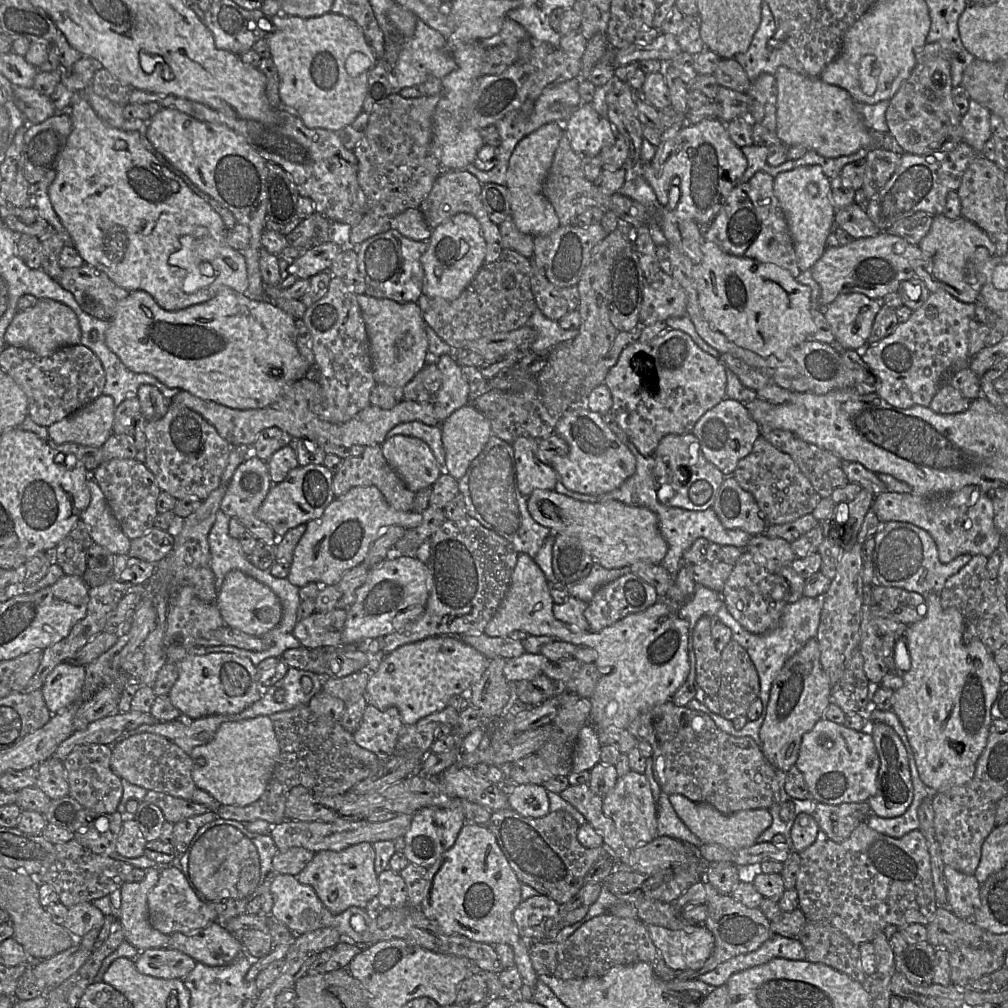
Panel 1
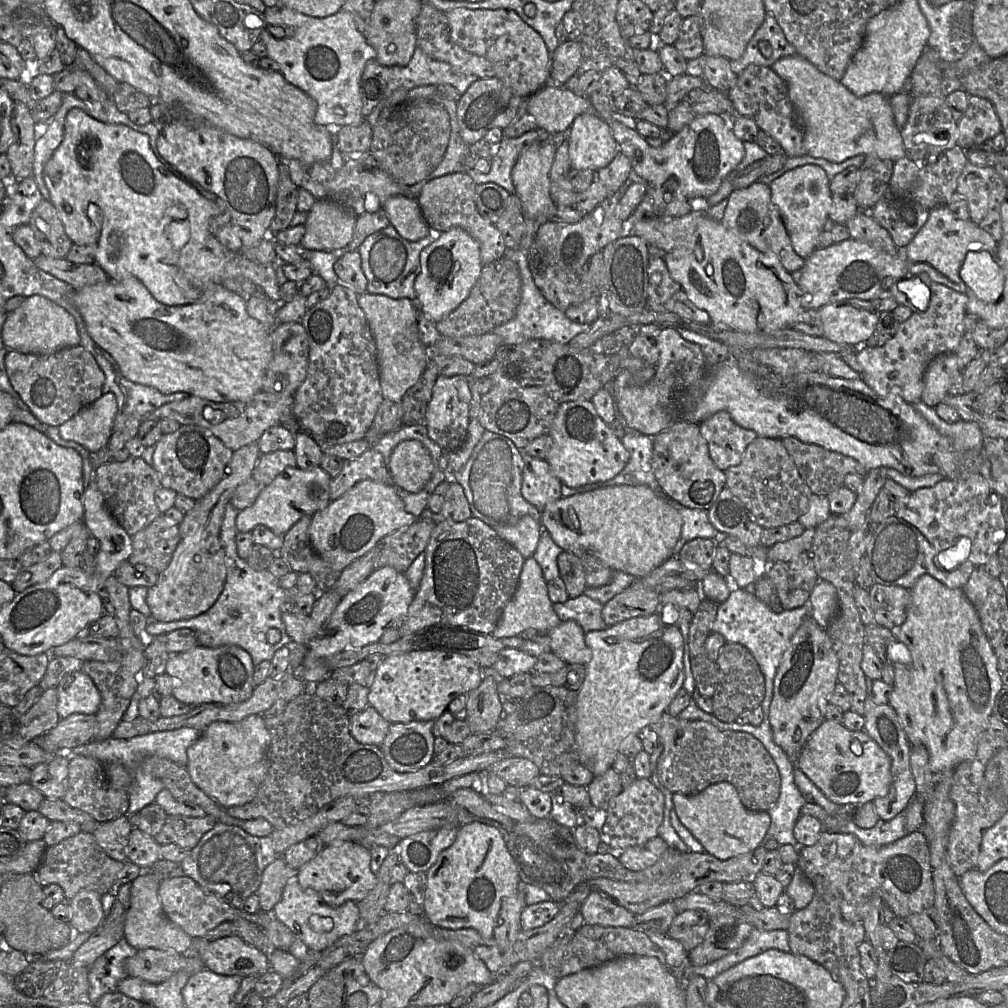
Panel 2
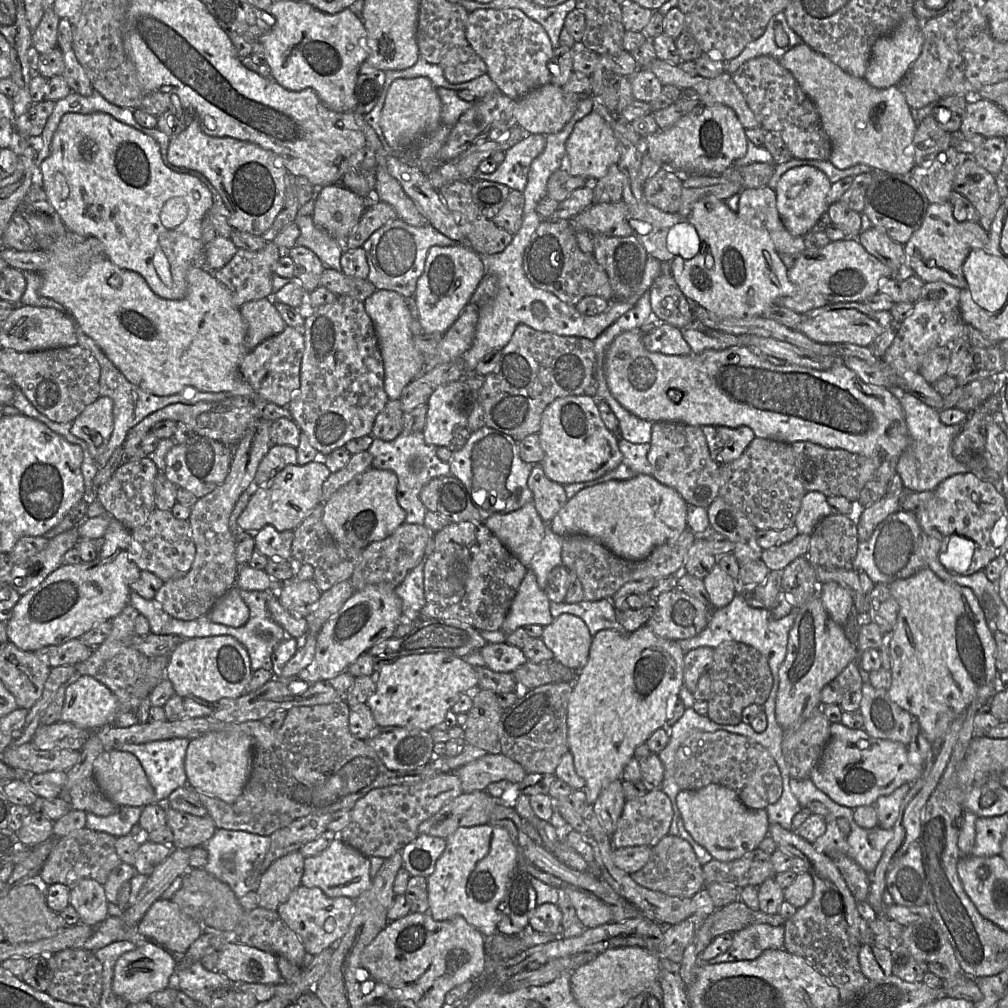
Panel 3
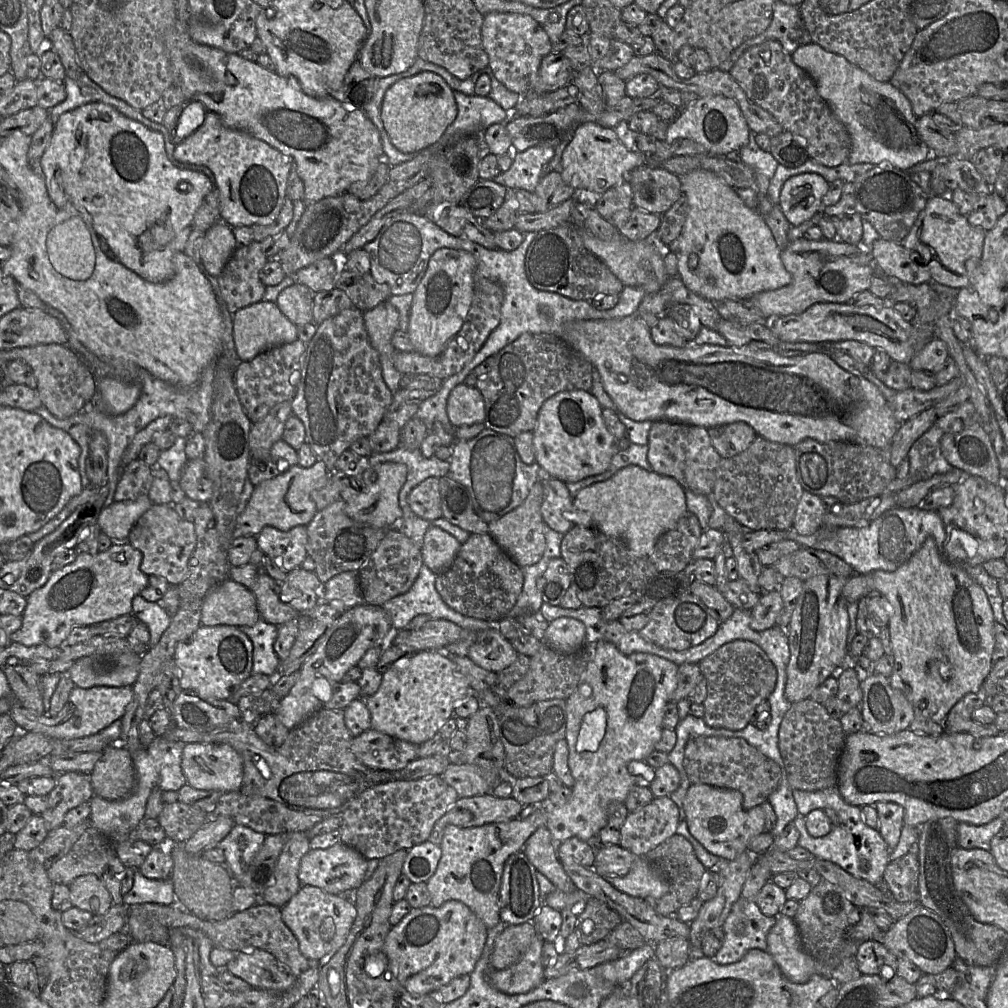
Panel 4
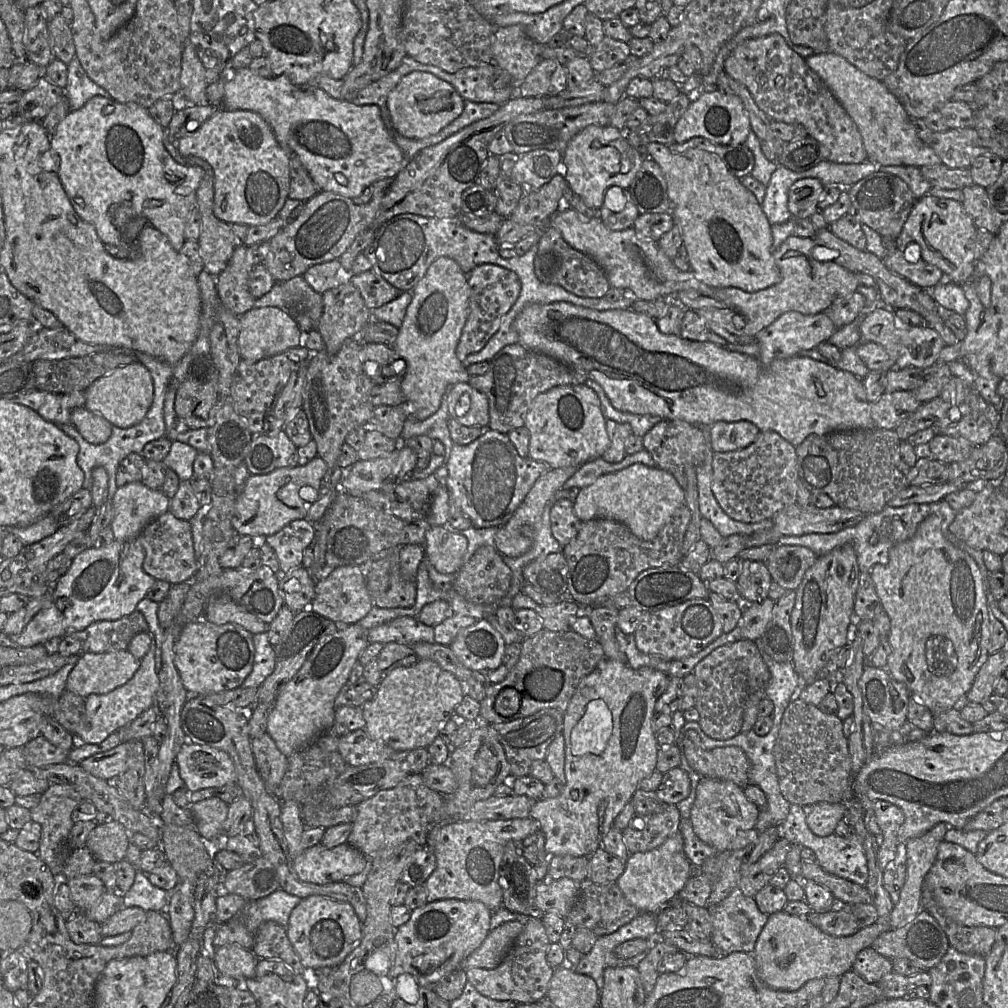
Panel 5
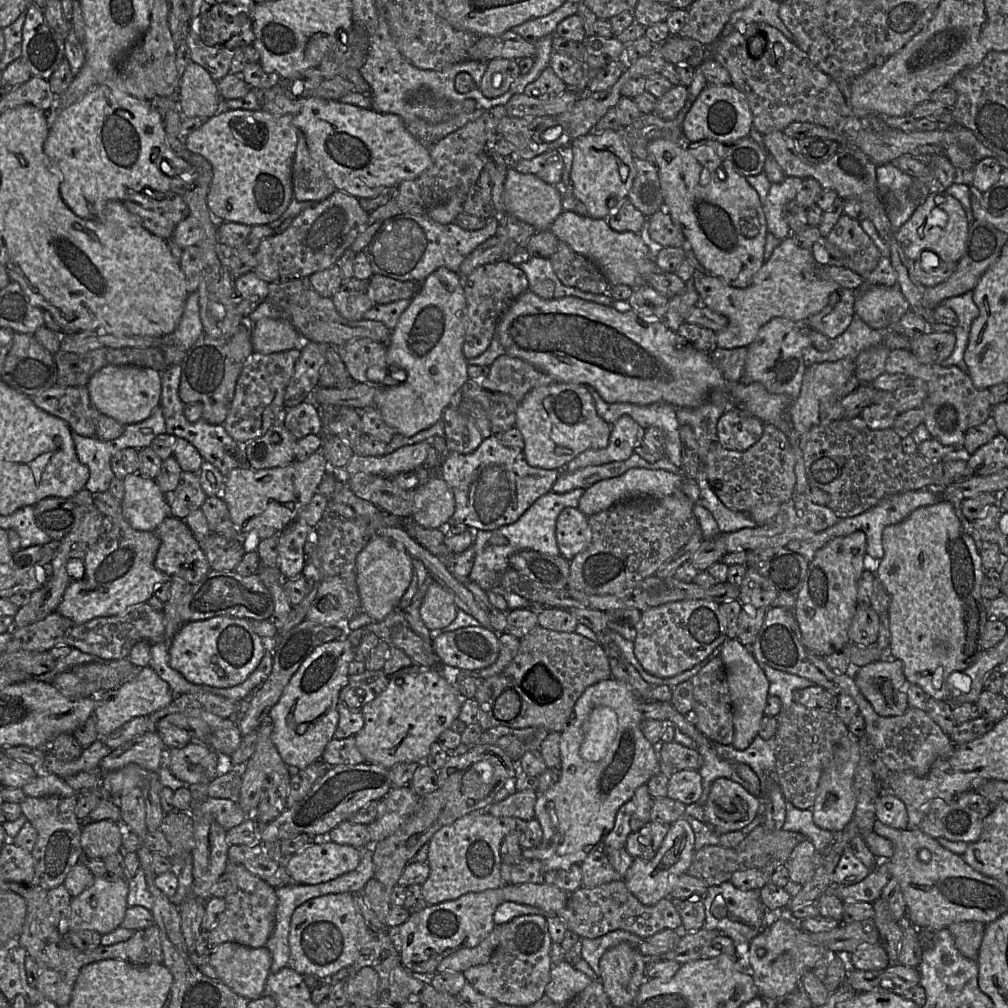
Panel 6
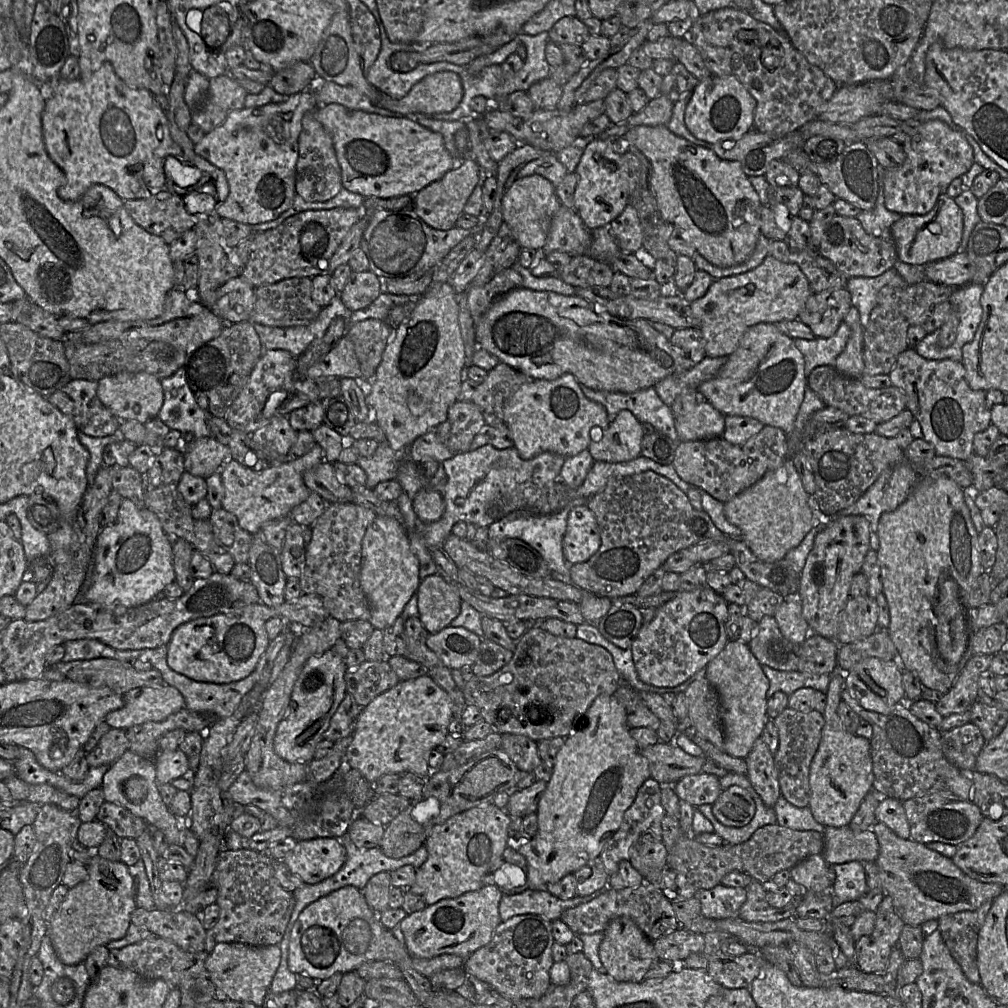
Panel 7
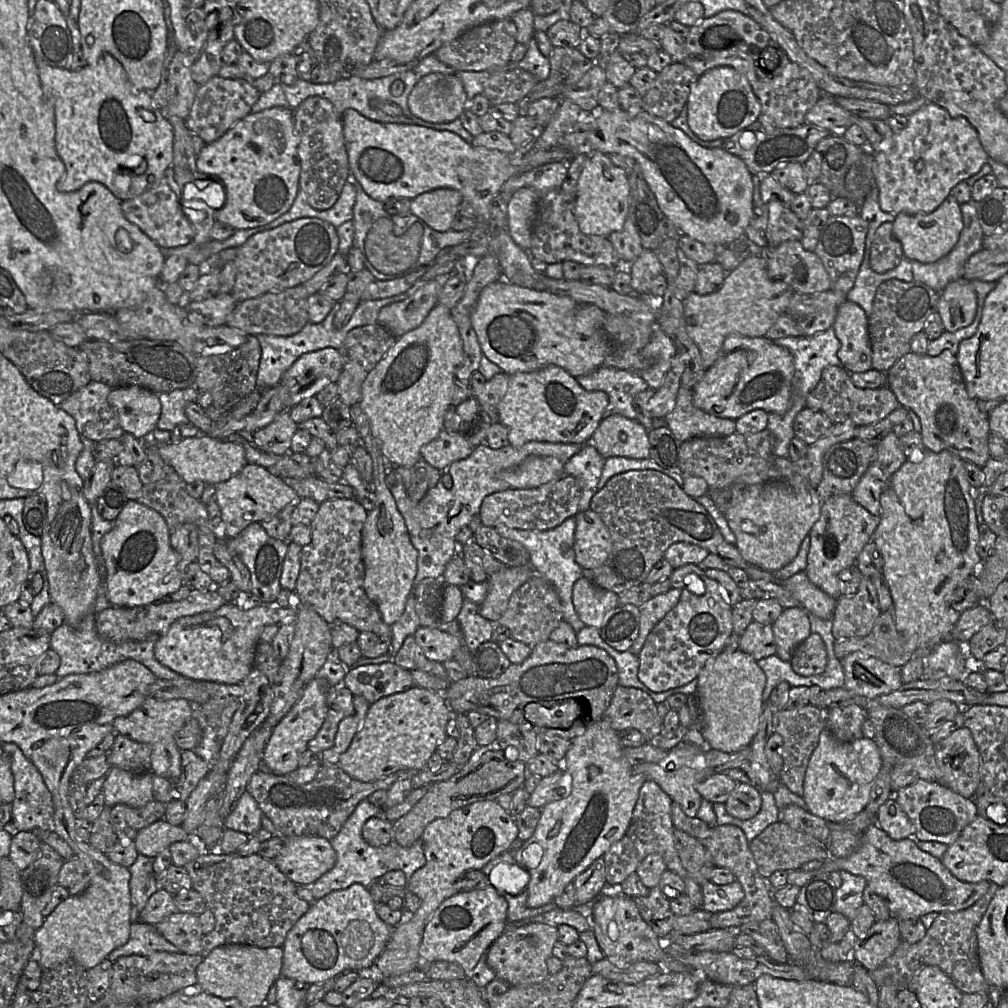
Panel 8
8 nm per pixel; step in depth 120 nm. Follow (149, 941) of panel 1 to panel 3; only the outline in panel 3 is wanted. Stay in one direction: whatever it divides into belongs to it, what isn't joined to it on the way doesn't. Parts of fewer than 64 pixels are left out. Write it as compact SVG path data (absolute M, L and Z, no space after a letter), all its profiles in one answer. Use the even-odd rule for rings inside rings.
M159 898L137 924L140 935L175 956L182 956L203 933L202 922L191 918L169 899Z

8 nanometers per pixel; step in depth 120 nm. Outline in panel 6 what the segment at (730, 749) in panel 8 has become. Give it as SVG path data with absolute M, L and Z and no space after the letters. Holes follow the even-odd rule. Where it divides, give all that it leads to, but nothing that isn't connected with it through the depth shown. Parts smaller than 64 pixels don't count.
M737 638L726 639L723 642L719 657L726 669L733 706L734 737L732 745L737 750L745 750L758 735L761 719L765 715L769 681L750 648L742 645Z

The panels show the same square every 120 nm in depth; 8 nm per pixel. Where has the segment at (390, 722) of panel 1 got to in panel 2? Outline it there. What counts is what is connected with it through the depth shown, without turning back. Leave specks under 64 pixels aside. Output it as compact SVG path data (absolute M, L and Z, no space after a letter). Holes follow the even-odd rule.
M369 705L350 718L351 735L358 743L364 745L381 746L389 727L390 723Z

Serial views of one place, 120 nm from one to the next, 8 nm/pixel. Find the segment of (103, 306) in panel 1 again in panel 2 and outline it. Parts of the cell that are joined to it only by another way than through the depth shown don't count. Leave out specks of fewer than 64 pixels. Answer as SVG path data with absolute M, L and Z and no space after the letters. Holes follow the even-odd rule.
M43 254L35 258L37 267L70 284L74 290L109 281L107 273L96 263L75 264L65 258L51 258Z

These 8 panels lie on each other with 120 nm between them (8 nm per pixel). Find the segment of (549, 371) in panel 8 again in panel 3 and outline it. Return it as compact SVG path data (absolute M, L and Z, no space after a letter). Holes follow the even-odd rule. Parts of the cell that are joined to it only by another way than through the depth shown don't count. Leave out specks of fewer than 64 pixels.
M586 395L566 396L555 399L542 413L541 429L538 433L544 458L541 466L546 477L561 485L587 482L614 470L623 459L617 436L603 423L597 401Z

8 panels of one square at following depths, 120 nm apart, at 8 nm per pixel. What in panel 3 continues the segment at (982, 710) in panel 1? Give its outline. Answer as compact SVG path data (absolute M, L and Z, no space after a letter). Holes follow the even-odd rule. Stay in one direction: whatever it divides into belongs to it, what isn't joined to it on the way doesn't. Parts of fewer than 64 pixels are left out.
M931 569L888 584L899 605L896 625L888 636L892 683L890 699L917 720L926 739L933 743L979 697L989 697L998 674L994 631L977 597L969 587L940 579Z

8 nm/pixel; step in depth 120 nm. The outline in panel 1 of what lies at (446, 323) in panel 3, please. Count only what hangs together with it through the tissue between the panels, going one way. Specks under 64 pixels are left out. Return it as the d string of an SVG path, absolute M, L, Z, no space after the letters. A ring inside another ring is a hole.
M459 213L432 229L428 247L420 258L423 268L422 292L431 298L454 300L469 285L483 266L486 242L478 220L468 213Z

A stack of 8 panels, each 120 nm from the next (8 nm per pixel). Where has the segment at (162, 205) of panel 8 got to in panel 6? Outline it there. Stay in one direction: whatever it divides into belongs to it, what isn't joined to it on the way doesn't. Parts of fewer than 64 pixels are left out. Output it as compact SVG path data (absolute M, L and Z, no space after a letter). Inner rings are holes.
M132 201L123 202L125 208L137 216L142 226L150 233L168 241L177 224L184 218L181 210L158 211L146 209Z

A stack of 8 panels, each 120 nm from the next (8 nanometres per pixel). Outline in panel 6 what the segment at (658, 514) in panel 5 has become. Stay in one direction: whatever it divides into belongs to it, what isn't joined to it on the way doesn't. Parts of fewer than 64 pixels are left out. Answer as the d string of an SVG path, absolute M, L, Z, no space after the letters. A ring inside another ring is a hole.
M631 468L624 474L601 480L585 489L577 509L590 517L614 506L617 503L636 498L662 498L681 491L682 474L675 474L662 469Z

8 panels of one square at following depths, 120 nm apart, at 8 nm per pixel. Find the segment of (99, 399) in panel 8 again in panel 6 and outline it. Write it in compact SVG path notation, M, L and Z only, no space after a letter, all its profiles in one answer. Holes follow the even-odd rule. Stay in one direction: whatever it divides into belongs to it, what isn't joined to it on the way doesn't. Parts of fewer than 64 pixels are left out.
M53 386L31 398L38 408L66 421L71 430L79 435L95 436L101 414L93 405L86 386Z

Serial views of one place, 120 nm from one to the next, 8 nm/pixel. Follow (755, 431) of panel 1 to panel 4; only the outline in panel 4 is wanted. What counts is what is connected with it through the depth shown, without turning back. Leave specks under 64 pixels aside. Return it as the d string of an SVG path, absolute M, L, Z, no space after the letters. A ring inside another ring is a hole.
M734 422L708 429L711 443L721 458L730 458L747 450L757 433L745 422Z

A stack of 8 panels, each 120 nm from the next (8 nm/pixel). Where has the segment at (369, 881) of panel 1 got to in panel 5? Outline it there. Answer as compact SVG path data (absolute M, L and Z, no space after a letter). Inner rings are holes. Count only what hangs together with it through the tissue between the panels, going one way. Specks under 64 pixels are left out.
M317 844L293 860L293 869L300 881L321 885L343 882L360 873L366 861L367 857L349 844L334 848Z

